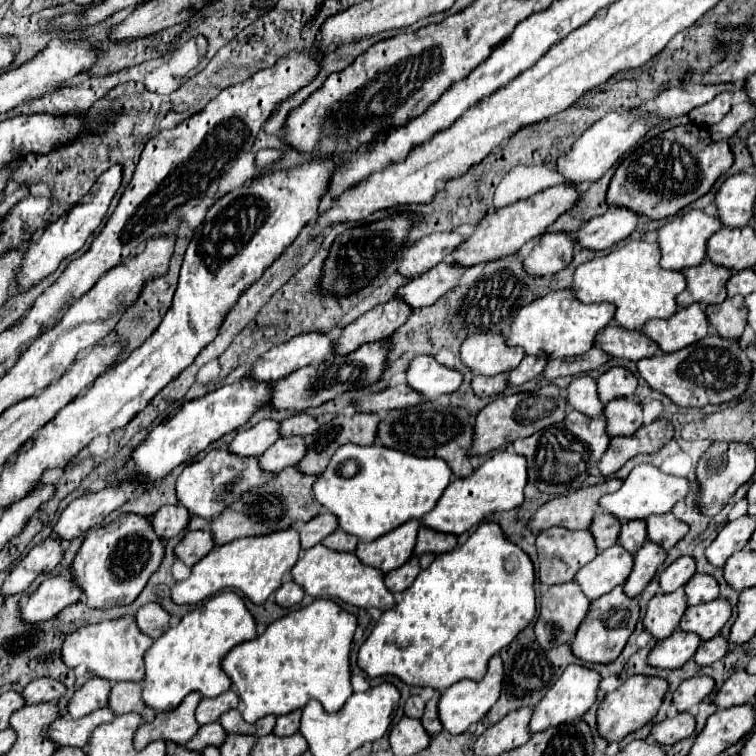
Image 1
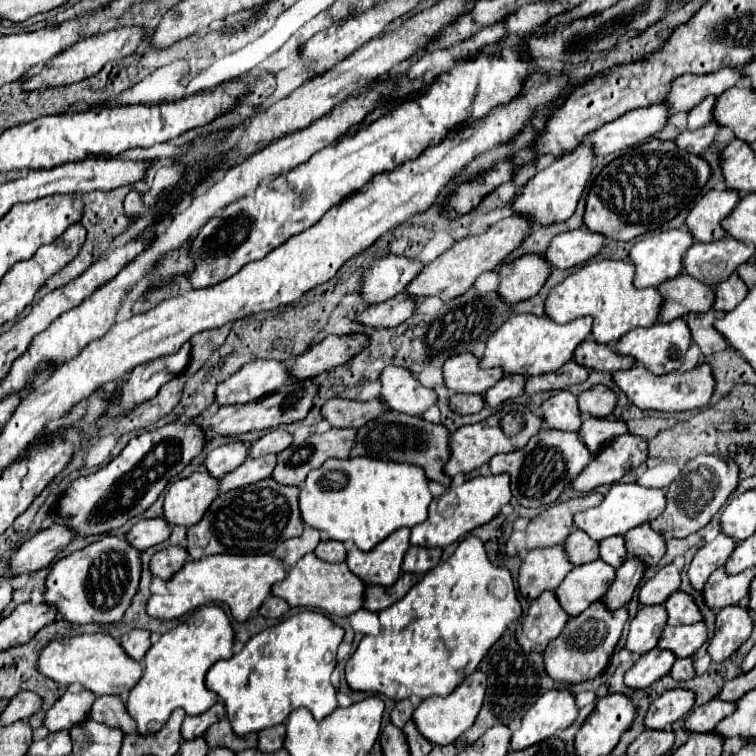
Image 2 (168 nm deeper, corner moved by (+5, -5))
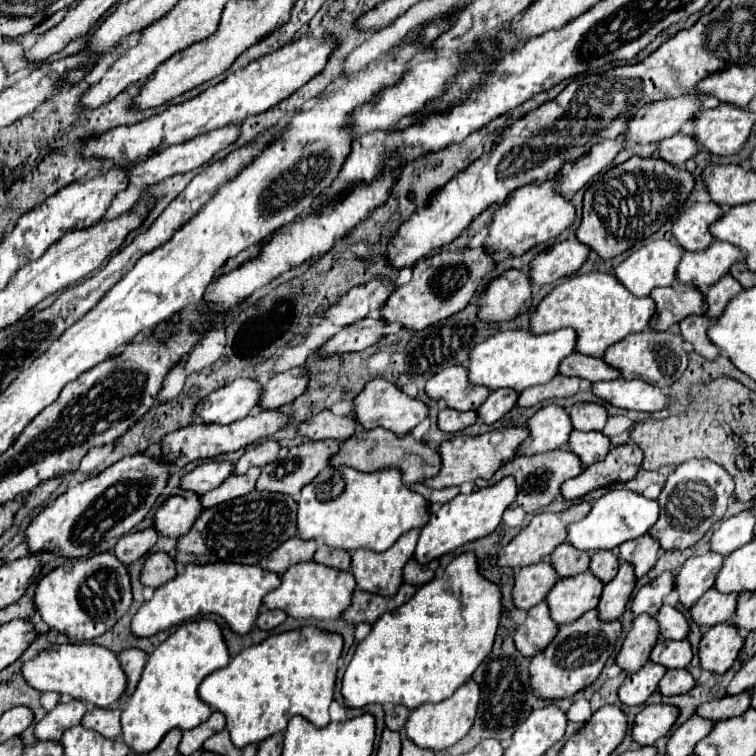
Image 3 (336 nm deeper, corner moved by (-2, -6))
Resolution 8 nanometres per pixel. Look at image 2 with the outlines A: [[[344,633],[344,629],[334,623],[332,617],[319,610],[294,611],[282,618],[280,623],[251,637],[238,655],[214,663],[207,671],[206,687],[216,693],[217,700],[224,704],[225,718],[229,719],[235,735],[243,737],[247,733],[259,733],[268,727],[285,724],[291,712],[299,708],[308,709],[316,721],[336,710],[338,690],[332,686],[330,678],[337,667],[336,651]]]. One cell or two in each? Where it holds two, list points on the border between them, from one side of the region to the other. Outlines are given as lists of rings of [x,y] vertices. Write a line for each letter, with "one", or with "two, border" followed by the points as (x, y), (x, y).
A: one

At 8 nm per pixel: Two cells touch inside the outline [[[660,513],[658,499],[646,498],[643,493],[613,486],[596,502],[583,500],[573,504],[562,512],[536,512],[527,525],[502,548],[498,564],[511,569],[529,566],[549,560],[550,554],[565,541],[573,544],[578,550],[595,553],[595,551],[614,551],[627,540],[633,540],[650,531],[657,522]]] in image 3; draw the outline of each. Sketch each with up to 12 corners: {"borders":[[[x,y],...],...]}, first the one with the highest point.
{"borders":[[[613,486],[567,526],[578,550],[614,551],[650,531],[658,499]],[[591,502],[562,512],[536,512],[502,548],[498,564],[549,560],[567,526],[585,518]]]}

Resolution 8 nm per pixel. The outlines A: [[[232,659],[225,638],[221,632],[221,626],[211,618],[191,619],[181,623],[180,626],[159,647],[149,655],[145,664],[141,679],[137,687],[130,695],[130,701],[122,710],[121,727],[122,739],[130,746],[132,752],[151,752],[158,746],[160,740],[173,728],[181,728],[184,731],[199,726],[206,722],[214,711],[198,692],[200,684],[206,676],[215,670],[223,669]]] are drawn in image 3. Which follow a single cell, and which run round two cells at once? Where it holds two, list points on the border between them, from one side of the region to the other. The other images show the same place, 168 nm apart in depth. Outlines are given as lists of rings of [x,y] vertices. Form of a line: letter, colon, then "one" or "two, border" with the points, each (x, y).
A: one

